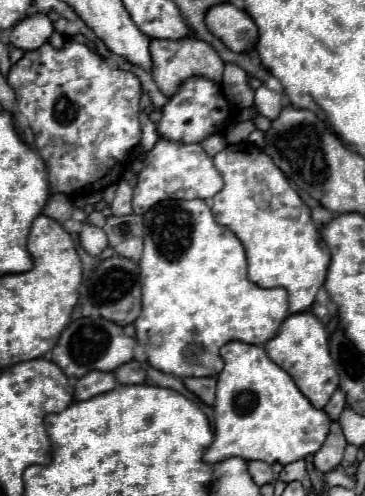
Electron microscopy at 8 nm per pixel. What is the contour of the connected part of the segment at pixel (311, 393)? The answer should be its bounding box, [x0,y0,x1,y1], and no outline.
[264,312,338,408]

